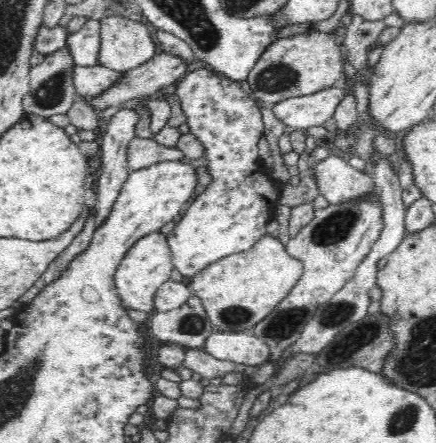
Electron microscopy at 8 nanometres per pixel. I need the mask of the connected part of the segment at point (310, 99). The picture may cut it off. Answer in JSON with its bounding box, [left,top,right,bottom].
[271,86,344,131]

